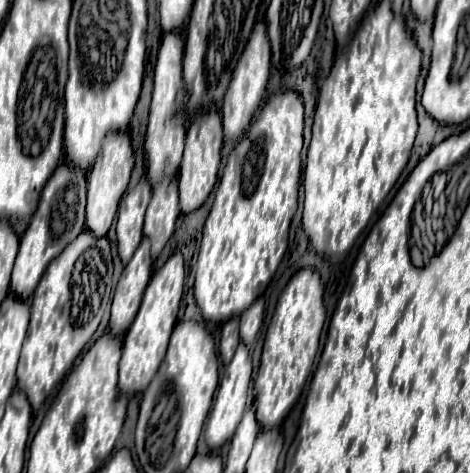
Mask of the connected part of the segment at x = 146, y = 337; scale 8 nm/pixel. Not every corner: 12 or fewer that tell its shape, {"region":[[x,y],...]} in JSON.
{"region":[[183,256],[153,274],[123,336],[119,392],[155,376],[183,298]]}

